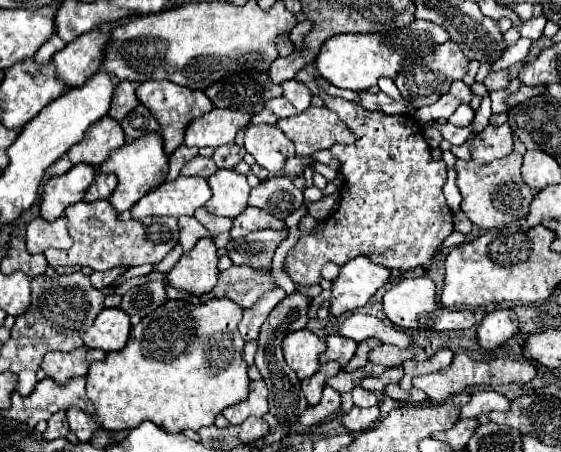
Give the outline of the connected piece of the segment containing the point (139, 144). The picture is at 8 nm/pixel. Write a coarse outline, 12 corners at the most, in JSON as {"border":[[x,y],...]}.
{"border":[[161,135],[113,149],[109,201],[123,213],[167,179]]}

